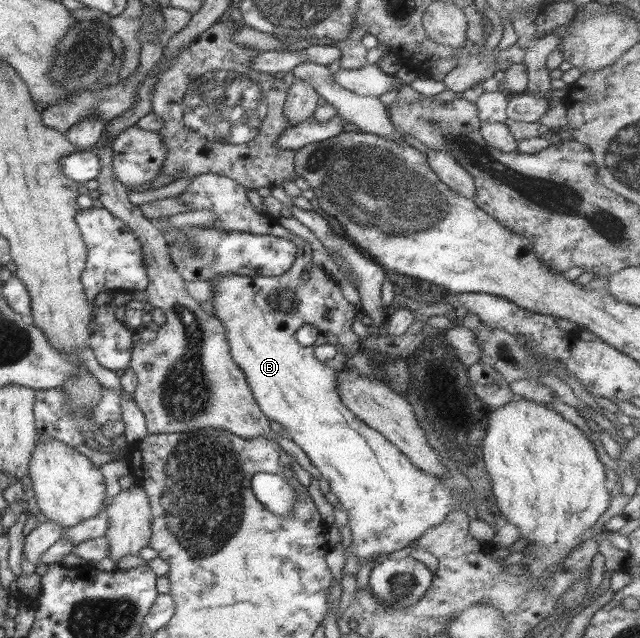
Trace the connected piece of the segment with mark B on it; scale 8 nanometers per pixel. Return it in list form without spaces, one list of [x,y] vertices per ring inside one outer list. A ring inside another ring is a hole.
[[[208,173],[192,180],[186,191],[176,196],[188,205],[186,212],[206,209],[215,213],[217,220],[213,227],[221,231],[272,235],[291,240],[297,246],[297,257],[291,269],[279,277],[250,278],[237,274],[213,276],[210,282],[215,284],[215,295],[211,298],[216,310],[214,316],[225,326],[231,357],[246,375],[259,408],[270,421],[280,424],[288,438],[306,453],[310,462],[322,474],[321,477],[328,481],[330,492],[339,498],[343,509],[348,511],[349,527],[353,536],[350,551],[353,556],[362,565],[376,558],[381,560],[381,556],[386,558],[388,554],[412,547],[423,532],[437,527],[447,517],[448,512],[461,509],[458,498],[462,495],[467,497],[467,494],[463,490],[457,490],[454,482],[443,484],[440,478],[420,471],[380,432],[364,425],[364,422],[342,404],[336,390],[336,377],[344,370],[349,357],[362,349],[361,338],[352,331],[352,323],[359,307],[346,301],[338,283],[330,279],[322,268],[312,264],[310,244],[282,227],[273,216],[258,213],[246,197],[247,191],[247,188],[233,178]],[[304,272],[308,272],[309,276],[306,282],[300,279]],[[304,324],[312,324],[321,333],[330,332],[338,345],[338,353],[333,359],[319,361],[314,355],[314,345],[304,347],[296,341],[294,335]]]

